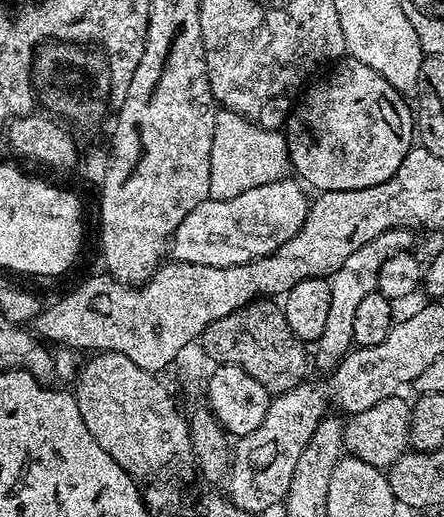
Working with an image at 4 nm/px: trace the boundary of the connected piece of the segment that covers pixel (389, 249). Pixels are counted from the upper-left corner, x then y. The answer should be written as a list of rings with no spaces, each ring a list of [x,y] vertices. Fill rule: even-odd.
[[[394,227],[391,231],[381,233],[373,241],[361,245],[361,249],[346,259],[329,277],[329,313],[325,320],[325,329],[322,330],[317,340],[319,352],[313,355],[313,367],[322,373],[330,373],[335,370],[337,364],[343,360],[343,356],[352,350],[355,338],[353,337],[353,313],[357,313],[357,305],[369,292],[376,290],[376,279],[379,270],[386,259],[395,252],[406,252],[411,246],[410,230],[402,227]]]

